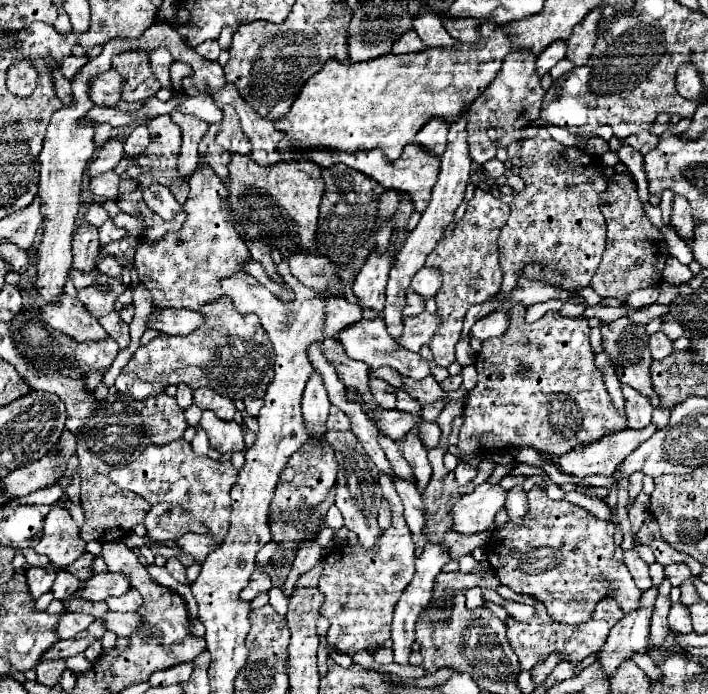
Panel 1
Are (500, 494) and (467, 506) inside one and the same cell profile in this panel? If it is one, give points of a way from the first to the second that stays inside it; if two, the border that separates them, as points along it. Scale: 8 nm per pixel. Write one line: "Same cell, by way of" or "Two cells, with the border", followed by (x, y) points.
Same cell, by way of (483, 505)

